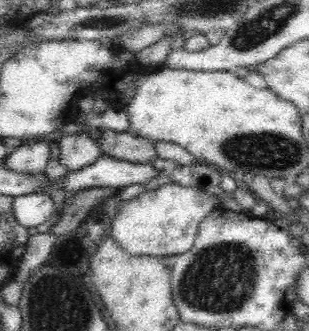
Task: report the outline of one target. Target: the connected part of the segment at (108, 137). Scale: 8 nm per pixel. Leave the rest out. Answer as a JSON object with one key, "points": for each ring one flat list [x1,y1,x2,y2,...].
{"points":[[102,130,101,138,95,138,102,156,133,163,151,163,157,159,156,147,151,140,131,135,128,132]]}

